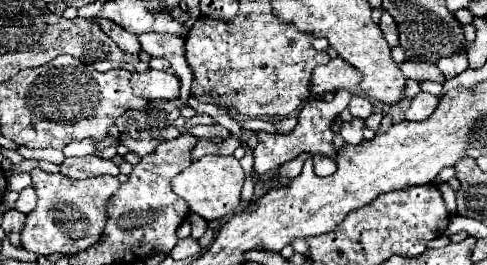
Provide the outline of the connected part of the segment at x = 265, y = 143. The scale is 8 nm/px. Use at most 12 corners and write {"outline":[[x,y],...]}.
{"outline":[[352,94],[308,100],[290,134],[258,132],[254,170],[308,152],[336,156],[330,130]]}

